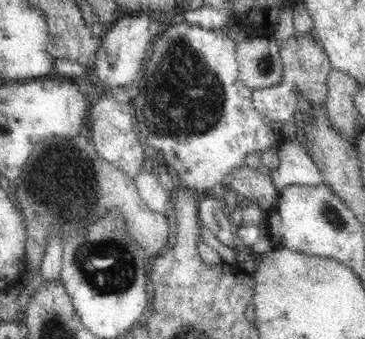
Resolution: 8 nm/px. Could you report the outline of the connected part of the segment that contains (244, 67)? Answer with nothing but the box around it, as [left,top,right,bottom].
[237,36,282,91]

